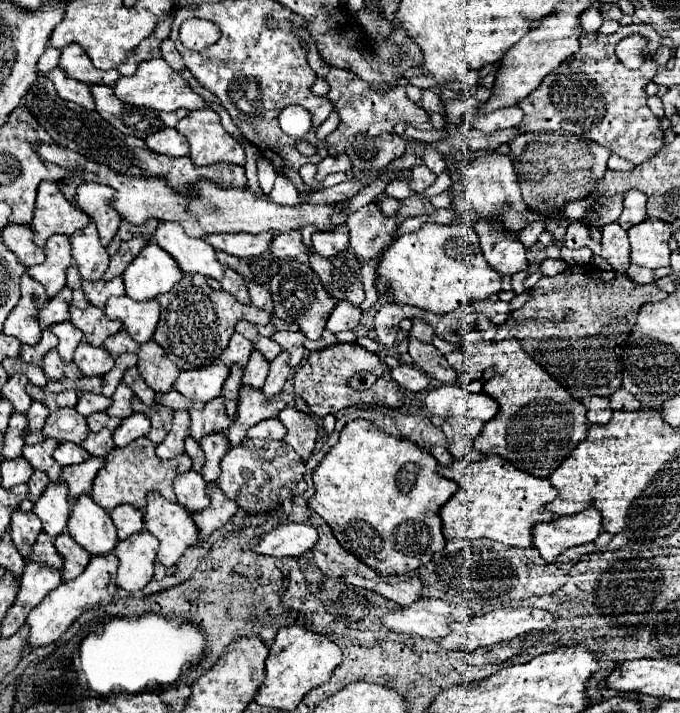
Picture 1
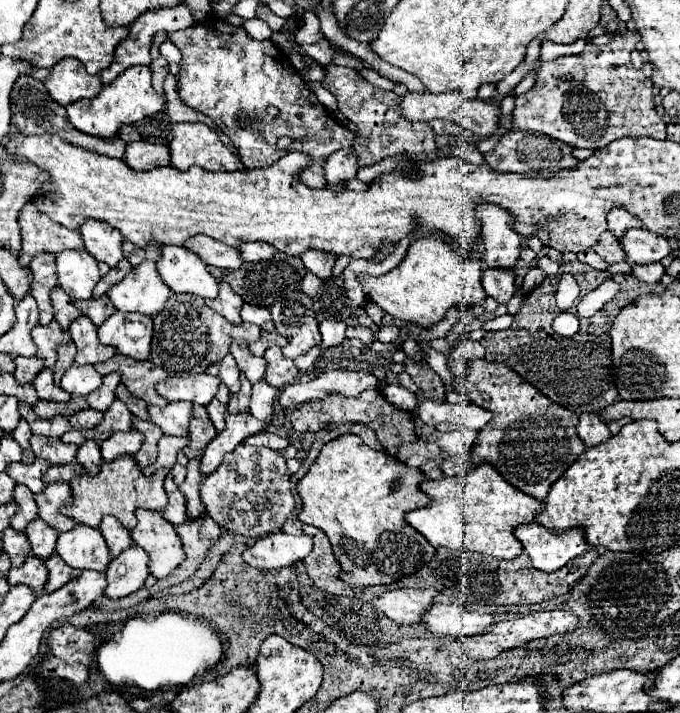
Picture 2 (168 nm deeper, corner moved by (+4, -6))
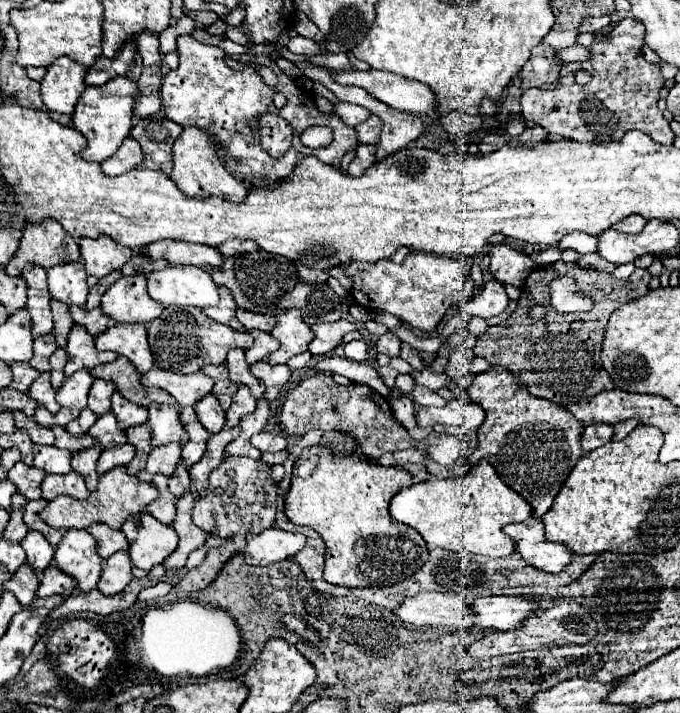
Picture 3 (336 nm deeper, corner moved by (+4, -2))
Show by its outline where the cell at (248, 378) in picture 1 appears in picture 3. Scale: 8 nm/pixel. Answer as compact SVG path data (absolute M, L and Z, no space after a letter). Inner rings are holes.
M239 385L239 391L233 397L231 407L227 409L227 427L239 425L241 417L247 413L253 413L255 407L257 407L257 399L253 397L253 393L247 389L247 385Z

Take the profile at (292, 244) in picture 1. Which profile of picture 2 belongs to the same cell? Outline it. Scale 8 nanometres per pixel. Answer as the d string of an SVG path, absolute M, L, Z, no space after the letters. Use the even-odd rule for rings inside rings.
M257 241L257 243L241 245L239 253L241 253L243 261L265 261L265 259L269 259L275 253L275 249L273 249L273 245Z

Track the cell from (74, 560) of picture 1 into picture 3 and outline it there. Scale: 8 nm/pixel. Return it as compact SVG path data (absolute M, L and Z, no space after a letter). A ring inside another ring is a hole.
M49 565L45 573L41 573L41 585L37 589L39 597L49 597L53 593L73 593L77 587L75 577L61 571L57 565Z

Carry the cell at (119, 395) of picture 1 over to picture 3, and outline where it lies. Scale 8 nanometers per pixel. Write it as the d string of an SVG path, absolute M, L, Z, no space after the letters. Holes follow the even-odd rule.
M107 411L105 415L101 415L95 425L89 429L89 435L99 439L99 443L105 447L115 447L115 445L123 445L127 441L127 435L123 429L119 429L117 419L113 415L113 411Z

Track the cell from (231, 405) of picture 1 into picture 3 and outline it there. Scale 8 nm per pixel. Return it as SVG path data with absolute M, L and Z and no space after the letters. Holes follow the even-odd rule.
M213 393L205 395L197 405L197 415L209 433L219 433L225 427L225 411Z

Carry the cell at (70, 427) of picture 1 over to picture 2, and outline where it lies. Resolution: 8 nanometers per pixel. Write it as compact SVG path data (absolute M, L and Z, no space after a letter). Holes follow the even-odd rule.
M33 435L31 437L31 449L33 449L35 457L45 459L51 465L73 463L75 461L75 453L77 453L77 445L65 445L59 439L41 437L41 435Z

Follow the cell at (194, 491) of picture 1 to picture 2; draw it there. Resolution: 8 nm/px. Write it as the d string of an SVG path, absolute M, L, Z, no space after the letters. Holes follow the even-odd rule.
M171 475L165 477L165 485L163 487L165 487L167 495L169 495L169 503L167 503L165 511L163 511L163 517L165 517L165 521L169 521L171 525L177 527L177 525L185 523L185 519L187 519L187 513L185 513L185 497L177 489L177 485L173 483L173 477Z

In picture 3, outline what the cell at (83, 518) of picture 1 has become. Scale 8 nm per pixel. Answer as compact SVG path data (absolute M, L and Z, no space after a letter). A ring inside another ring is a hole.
M69 529L55 547L55 563L77 579L83 593L91 591L99 583L101 561L97 541L87 529Z

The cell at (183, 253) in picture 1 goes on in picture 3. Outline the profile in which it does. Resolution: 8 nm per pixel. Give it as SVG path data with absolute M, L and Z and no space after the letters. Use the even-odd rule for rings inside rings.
M169 265L149 275L149 295L169 305L207 307L219 303L217 285L207 271L195 265Z

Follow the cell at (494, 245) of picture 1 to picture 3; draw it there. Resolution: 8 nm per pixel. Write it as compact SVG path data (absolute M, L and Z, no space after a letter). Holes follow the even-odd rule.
M489 279L481 291L481 295L473 297L467 303L459 306L461 315L479 315L483 319L489 319L493 315L499 315L505 311L509 303L509 297L505 293L505 285L501 281Z

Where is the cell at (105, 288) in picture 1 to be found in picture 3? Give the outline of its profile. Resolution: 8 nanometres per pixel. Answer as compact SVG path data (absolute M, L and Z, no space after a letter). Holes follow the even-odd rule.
M71 305L69 307L71 315L73 315L73 321L77 325L83 325L91 335L99 335L103 333L105 329L109 329L113 325L111 317L107 317L101 307L95 307L95 309L85 309L85 305Z

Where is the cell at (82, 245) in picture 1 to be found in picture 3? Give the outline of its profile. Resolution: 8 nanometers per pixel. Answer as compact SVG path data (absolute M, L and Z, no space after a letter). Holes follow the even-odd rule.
M81 261L61 263L47 271L51 297L67 303L67 305L83 305L87 301L87 271Z

